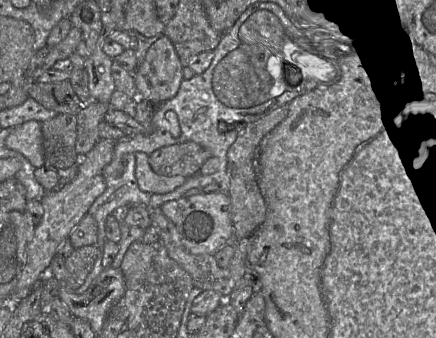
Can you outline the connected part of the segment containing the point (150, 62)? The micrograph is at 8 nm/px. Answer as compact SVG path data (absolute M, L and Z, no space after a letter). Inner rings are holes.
M163 33L150 46L136 70L139 98L158 106L175 97L184 80L183 68L174 41Z

